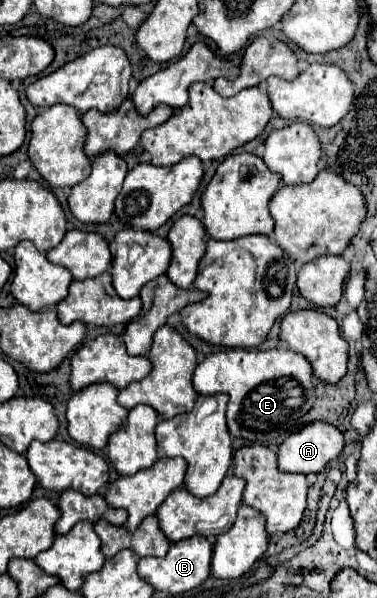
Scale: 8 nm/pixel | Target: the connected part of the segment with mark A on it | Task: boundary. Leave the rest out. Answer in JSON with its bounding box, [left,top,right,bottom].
[278,422,342,472]

